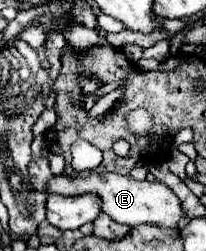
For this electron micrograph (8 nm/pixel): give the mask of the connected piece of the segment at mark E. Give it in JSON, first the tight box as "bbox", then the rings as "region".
{"bbox":[46,173,182,227],"region":[[[90,173],[84,179],[72,179],[68,175],[54,175],[52,181],[46,187],[52,195],[66,195],[66,197],[78,197],[84,193],[94,193],[100,197],[102,205],[100,209],[110,215],[116,223],[124,223],[130,227],[152,223],[152,225],[164,225],[164,227],[178,227],[182,219],[182,207],[180,199],[172,193],[170,187],[164,183],[150,183],[150,181],[138,181],[132,175],[118,175],[118,173]]]}

